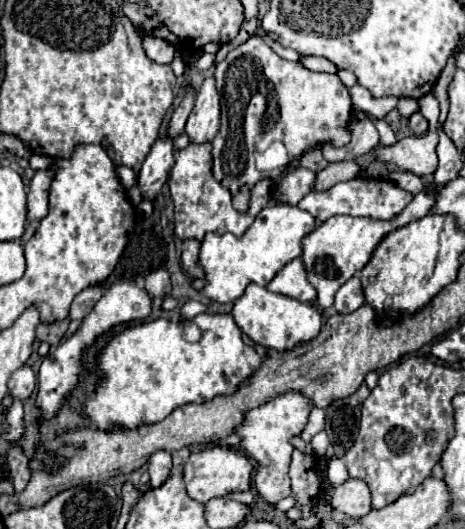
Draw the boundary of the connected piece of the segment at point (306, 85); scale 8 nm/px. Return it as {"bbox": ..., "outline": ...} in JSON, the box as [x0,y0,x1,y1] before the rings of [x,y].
{"bbox":[212,36,352,212],"outline":[[[260,36],[248,38],[218,62],[214,78],[222,94],[222,124],[212,140],[212,172],[214,178],[234,194],[234,206],[240,212],[248,210],[248,192],[254,182],[260,178],[276,180],[284,172],[272,170],[264,174],[256,170],[254,150],[262,138],[268,136],[268,142],[280,140],[292,160],[322,142],[330,142],[332,146],[350,142],[346,124],[352,120],[352,102],[340,78],[336,74],[312,72],[300,62],[280,58]]]}

